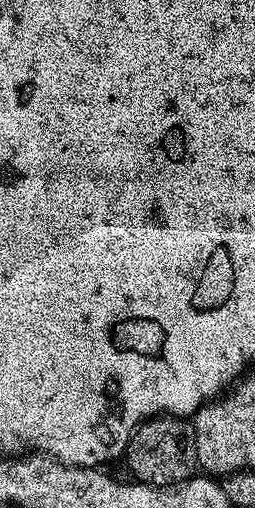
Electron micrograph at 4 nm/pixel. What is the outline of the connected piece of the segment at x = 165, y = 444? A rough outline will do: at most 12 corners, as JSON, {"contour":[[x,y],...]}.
{"contour":[[161,414],[132,433],[139,483],[171,488],[197,475],[191,419]]}

